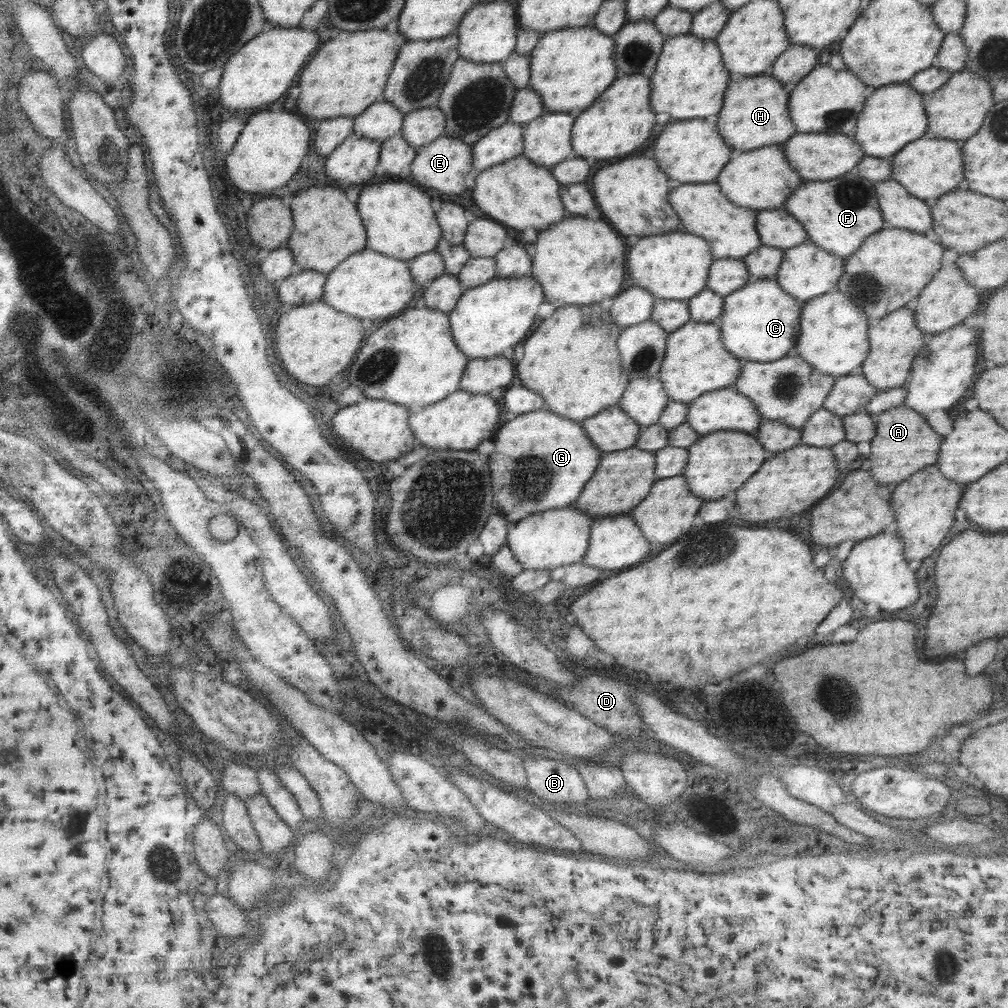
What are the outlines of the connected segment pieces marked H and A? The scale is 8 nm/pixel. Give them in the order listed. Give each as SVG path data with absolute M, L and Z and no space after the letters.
M768 73L753 77L733 77L729 88L725 90L716 124L726 144L735 152L780 145L797 133L789 113L789 93L785 91L782 81Z
M901 405L875 416L876 432L871 440L872 467L868 472L881 484L896 486L920 469L938 460L942 435L936 433L920 413Z

